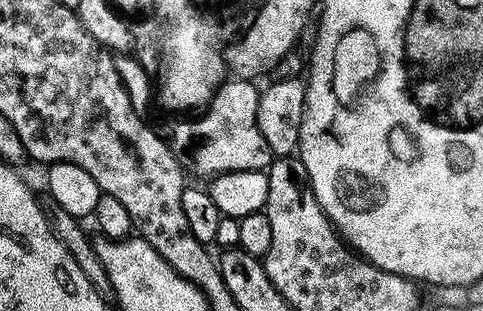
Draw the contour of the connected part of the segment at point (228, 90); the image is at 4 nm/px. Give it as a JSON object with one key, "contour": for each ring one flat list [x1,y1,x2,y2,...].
{"contour":[[228,78,215,89,210,103,203,109,204,116,197,120,180,120,172,128,170,147,178,157,181,165,189,173,197,172,200,176,211,178,222,172,237,172,238,170,260,170,265,167,266,149,262,130,258,130,258,102,261,89,255,88,253,81,248,78]]}

